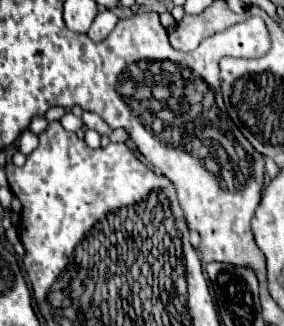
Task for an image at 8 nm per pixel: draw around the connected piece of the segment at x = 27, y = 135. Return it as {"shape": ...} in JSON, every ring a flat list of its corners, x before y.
{"shape":[[24,131,18,139,18,149,24,153,24,155,30,155,34,149,38,147,38,137,32,133,32,131]]}

